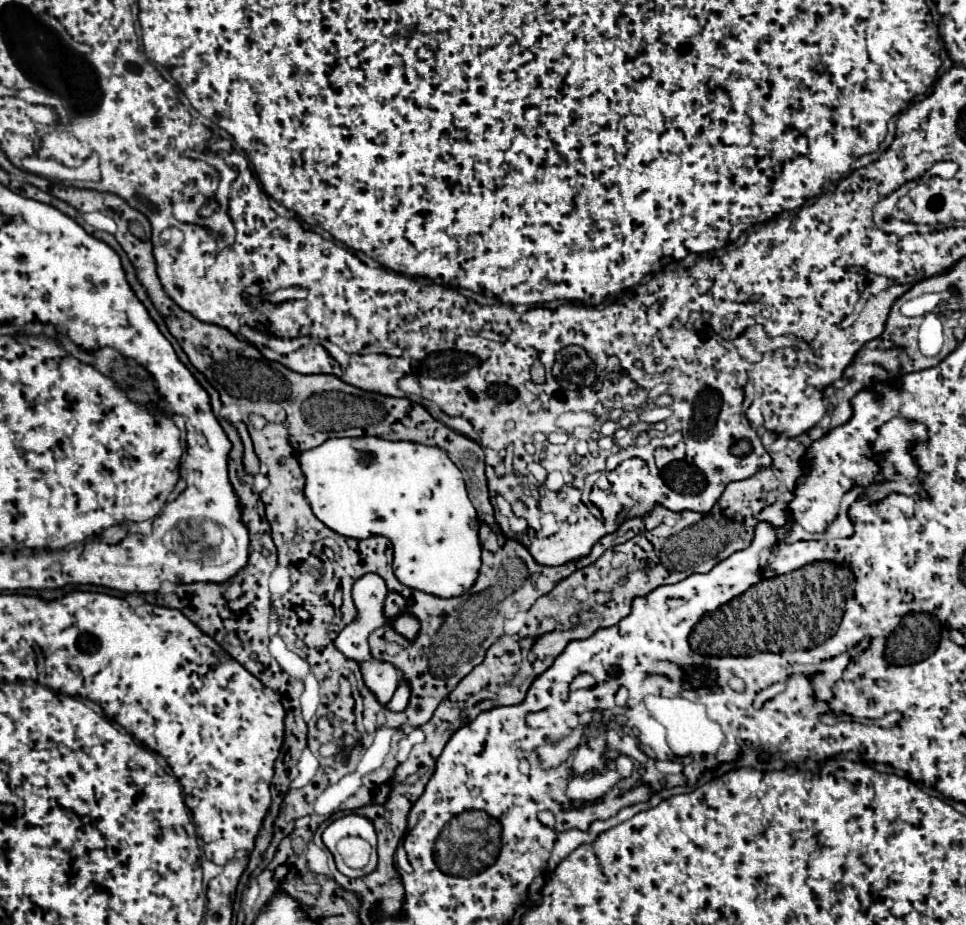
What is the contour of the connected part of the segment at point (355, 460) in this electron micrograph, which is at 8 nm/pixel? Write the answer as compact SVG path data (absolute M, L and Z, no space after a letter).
M378 436L332 438L316 448L300 452L298 464L306 478L304 496L314 516L346 538L362 540L372 534L386 536L394 546L394 574L404 586L440 598L454 598L476 582L482 564L478 540L480 524L460 470L444 450L416 442L390 442Z

